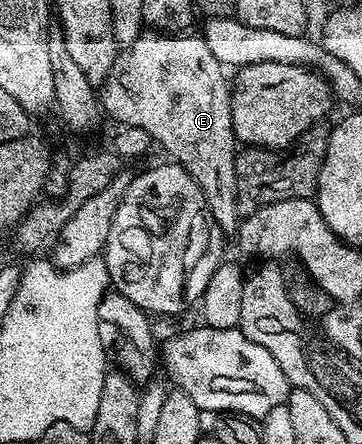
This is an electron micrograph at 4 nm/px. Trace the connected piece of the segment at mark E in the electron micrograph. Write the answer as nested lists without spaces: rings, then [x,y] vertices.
[[[141,34],[120,52],[117,62],[113,64],[113,71],[103,84],[99,102],[104,114],[108,118],[110,115],[117,125],[147,129],[154,144],[162,147],[170,160],[180,163],[181,168],[199,185],[207,201],[207,209],[211,209],[211,217],[215,217],[222,232],[233,233],[239,226],[235,173],[239,144],[231,125],[231,79],[225,64],[215,57],[215,53],[211,53],[204,37],[193,34]]]

